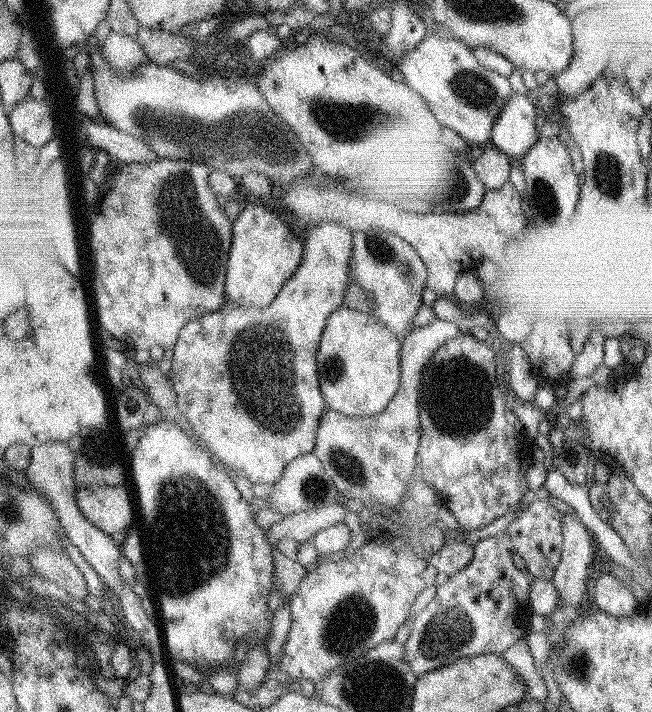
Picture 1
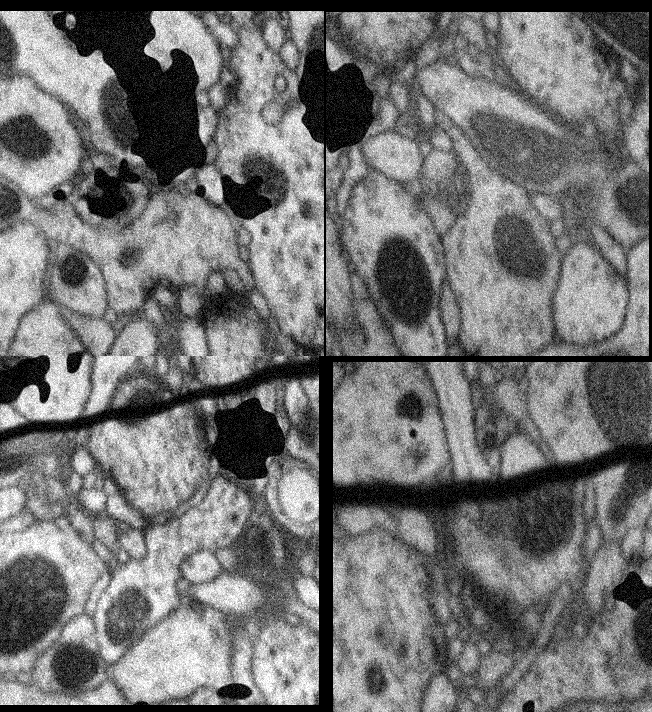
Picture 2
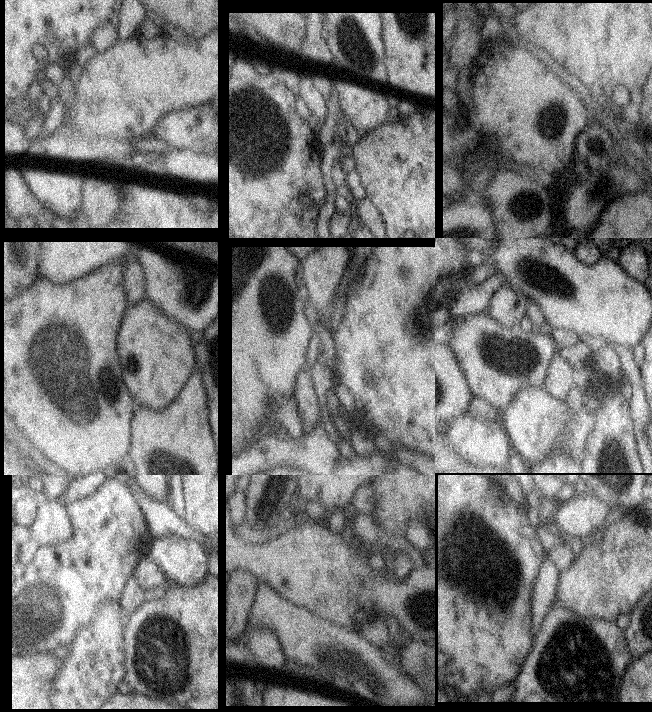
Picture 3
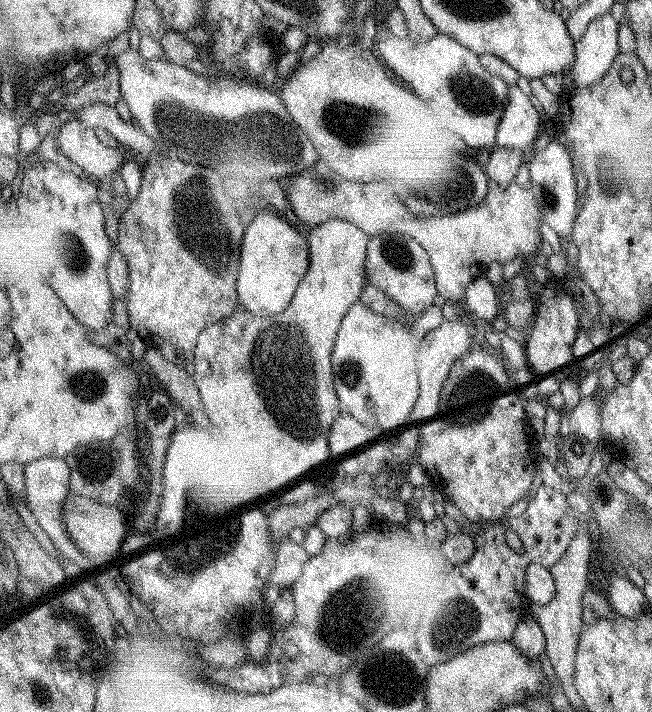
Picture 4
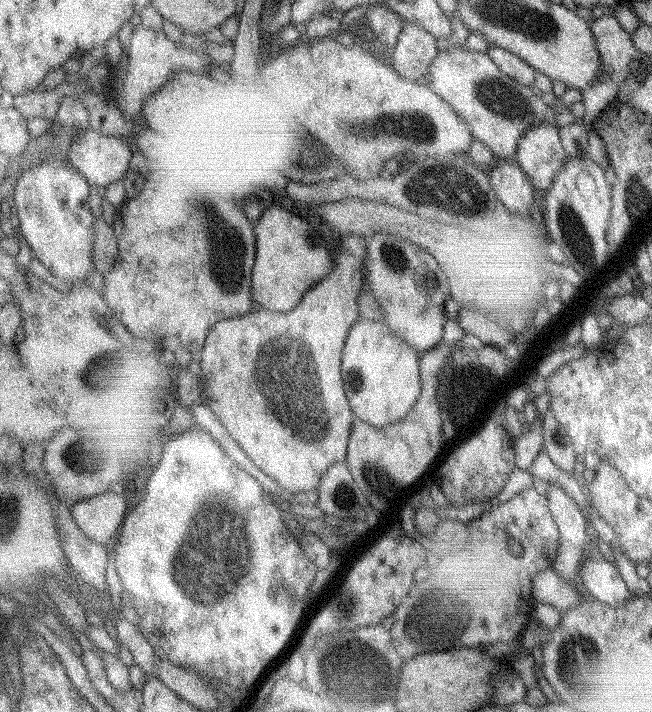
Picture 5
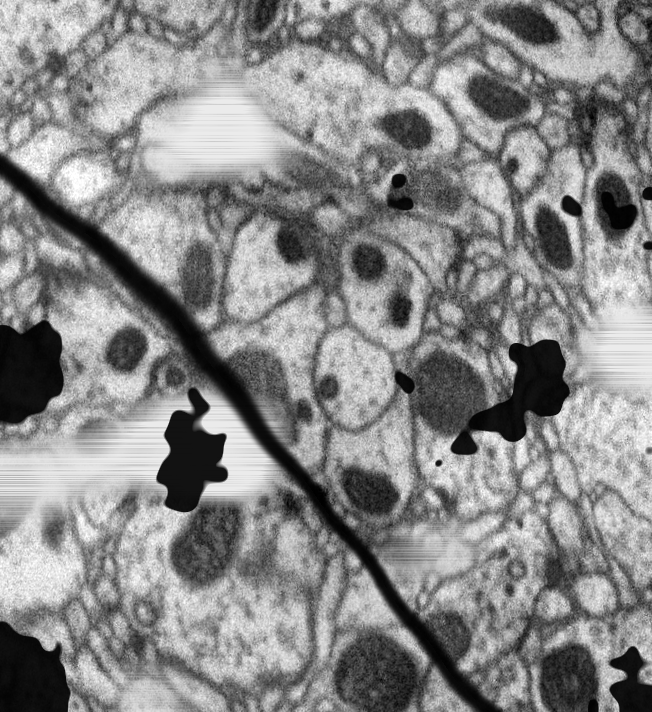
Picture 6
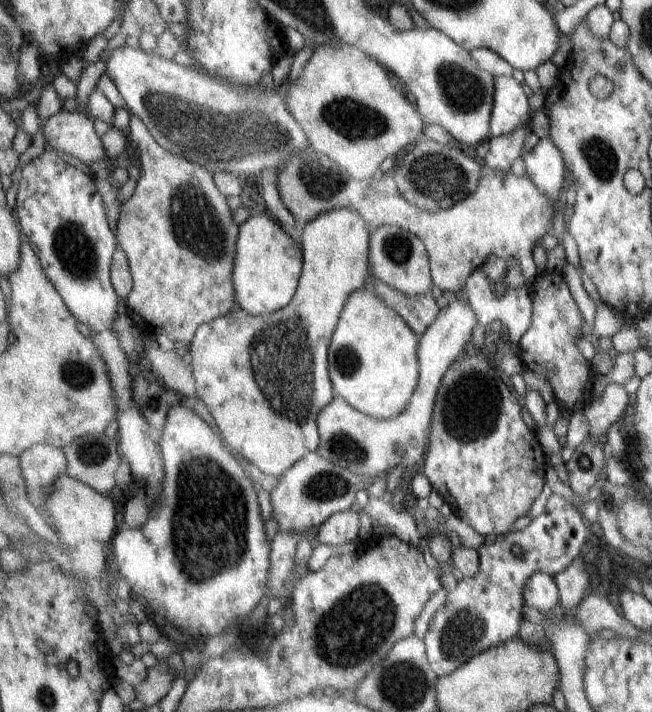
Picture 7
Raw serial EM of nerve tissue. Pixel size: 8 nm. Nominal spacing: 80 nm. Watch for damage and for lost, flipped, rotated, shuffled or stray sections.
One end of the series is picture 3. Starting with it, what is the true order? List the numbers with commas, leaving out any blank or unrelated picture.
3, 6, 5, 1, 4, 7, 2

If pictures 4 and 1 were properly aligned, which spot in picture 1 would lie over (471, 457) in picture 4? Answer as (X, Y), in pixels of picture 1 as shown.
(468, 471)

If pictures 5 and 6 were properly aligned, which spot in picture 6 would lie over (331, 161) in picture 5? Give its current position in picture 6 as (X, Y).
(314, 166)

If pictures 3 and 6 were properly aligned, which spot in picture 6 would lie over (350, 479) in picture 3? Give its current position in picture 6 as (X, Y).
(340, 0)

